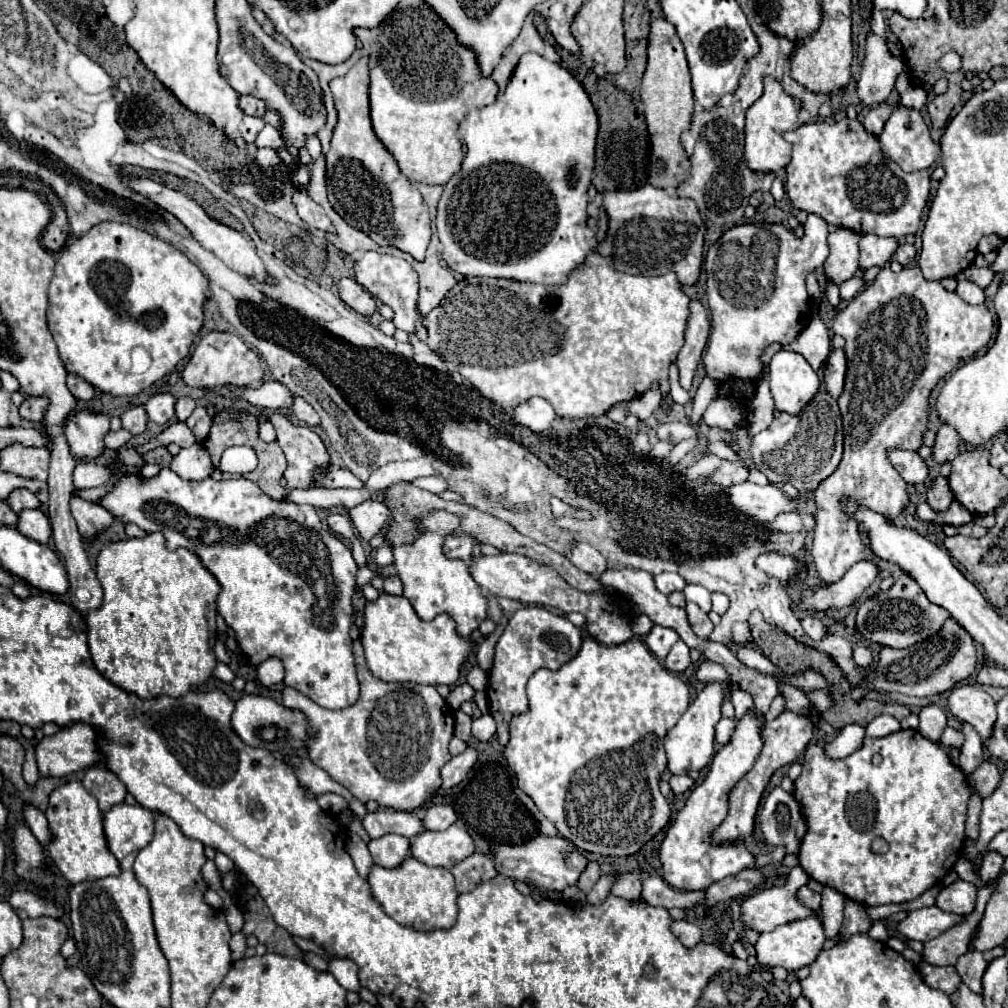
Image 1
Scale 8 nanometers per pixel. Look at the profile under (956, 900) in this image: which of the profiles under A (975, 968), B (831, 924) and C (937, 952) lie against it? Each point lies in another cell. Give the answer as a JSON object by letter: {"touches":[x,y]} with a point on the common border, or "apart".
{"A":"apart","B":"apart","C":{"touches":[975,904]}}

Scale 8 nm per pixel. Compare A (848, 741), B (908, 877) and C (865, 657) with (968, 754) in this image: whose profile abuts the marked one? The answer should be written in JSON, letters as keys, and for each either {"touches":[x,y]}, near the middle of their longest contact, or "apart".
{"A":"apart","B":{"touches":[963,770]},"C":"apart"}

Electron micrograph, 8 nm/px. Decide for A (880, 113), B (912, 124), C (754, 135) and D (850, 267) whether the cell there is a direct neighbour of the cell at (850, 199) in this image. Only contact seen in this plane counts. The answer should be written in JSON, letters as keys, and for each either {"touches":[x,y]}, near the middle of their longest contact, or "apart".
{"A":{"touches":[865,129]},"B":{"touches":[896,162]},"C":{"touches":[789,143]},"D":{"touches":[849,230]}}

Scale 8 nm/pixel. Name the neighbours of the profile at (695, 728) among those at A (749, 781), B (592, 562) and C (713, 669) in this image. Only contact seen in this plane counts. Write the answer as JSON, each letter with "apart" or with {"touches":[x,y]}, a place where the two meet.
{"A":"apart","B":"apart","C":{"touches":[716,680]}}

